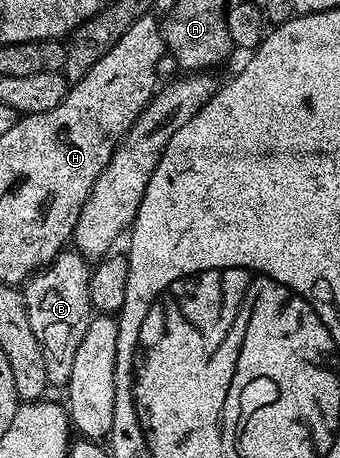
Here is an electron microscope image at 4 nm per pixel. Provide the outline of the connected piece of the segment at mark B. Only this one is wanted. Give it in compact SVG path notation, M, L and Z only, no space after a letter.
M64 249L56 259L26 280L22 288L23 300L29 313L29 325L37 336L37 342L41 344L41 353L45 353L45 373L52 388L66 388L69 373L73 373L77 348L85 337L85 329L89 329L93 314L89 297L91 273L88 260L78 251Z

